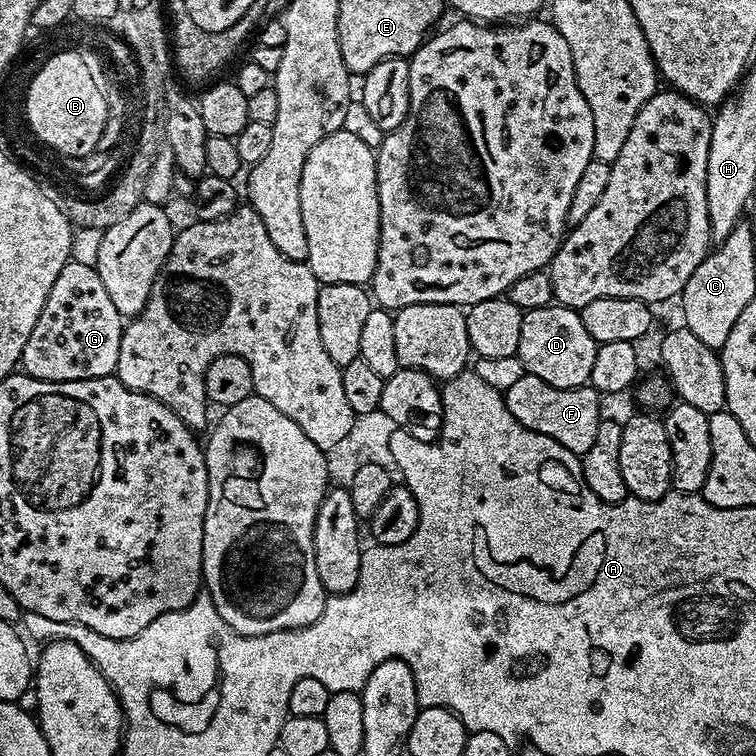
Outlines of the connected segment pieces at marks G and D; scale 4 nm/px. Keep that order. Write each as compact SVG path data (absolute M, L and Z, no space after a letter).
M69 259L68 264L62 266L62 274L54 278L54 286L50 286L50 294L46 294L46 306L42 306L42 314L38 314L38 322L34 322L30 338L26 338L24 352L20 355L23 371L50 382L113 375L118 366L118 350L125 323L125 317L118 314L96 269Z
M553 302L546 308L530 308L524 312L516 356L524 363L529 377L550 382L552 388L583 388L592 379L597 347L586 326L582 326L579 311Z

